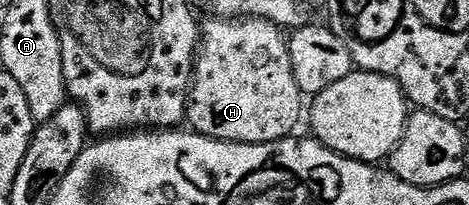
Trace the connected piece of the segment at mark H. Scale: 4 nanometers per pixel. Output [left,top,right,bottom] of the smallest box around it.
[187,16,303,144]

